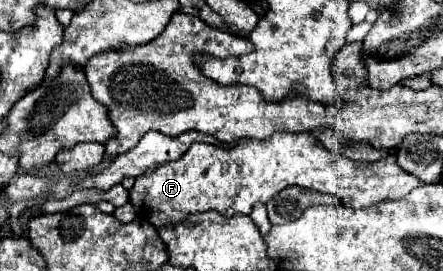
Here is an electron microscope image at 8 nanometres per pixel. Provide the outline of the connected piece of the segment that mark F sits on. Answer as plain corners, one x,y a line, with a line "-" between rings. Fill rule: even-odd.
276,132
270,138
264,140
238,140
236,146
232,148
220,148
214,144
206,142
194,142
190,150
168,164
160,164
154,170
146,170
146,174
136,178
134,188
130,190
130,202
134,204
138,216
146,222
152,222
156,228
180,222
188,214
198,214
198,212
208,212
216,210
224,216
234,216
236,212
240,214
250,214
252,206
256,202
268,202
272,200
280,190
286,186
302,186
318,192
330,192
342,200
342,204
352,206
352,208
368,208
374,206
386,198
404,198
420,186
420,180
416,176
406,174
398,164
396,156
388,154
380,162
354,162
342,154
336,154
318,142
310,134
290,134
290,132

